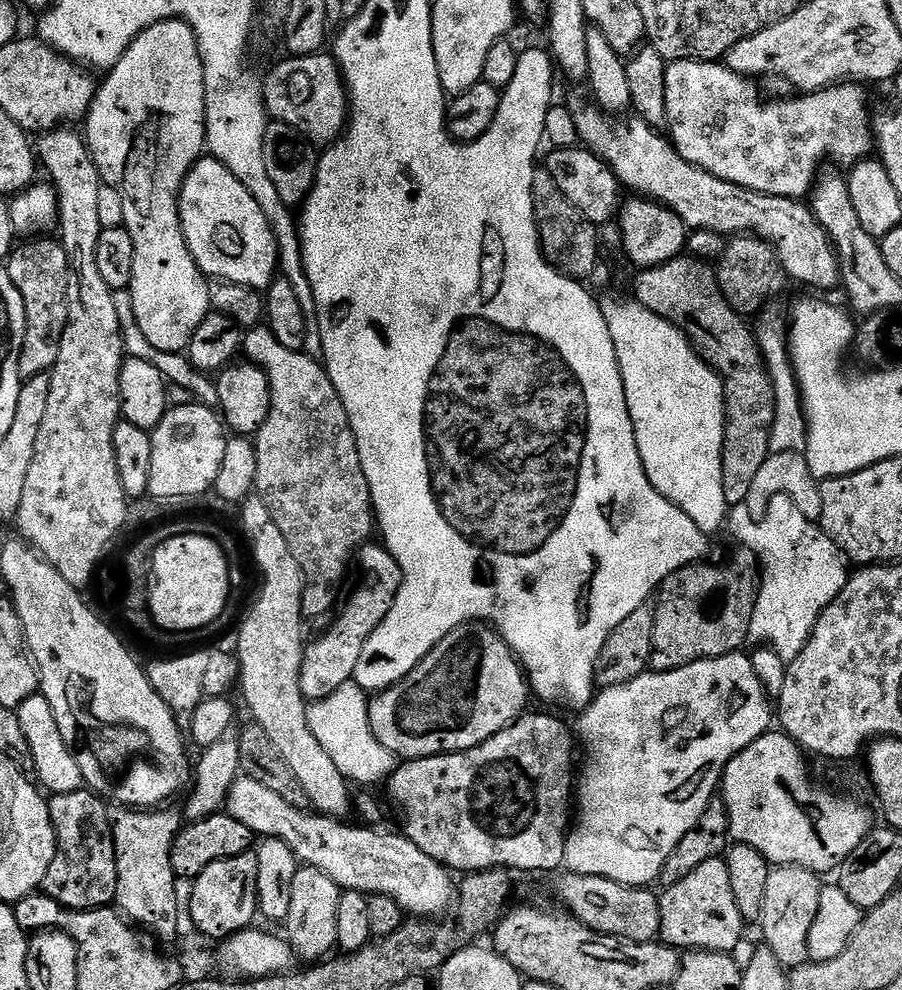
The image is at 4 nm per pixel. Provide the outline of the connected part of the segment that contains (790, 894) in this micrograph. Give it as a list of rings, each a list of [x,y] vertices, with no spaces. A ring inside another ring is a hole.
[[[793,864],[773,867],[766,878],[766,895],[762,897],[762,914],[758,927],[764,931],[763,943],[786,970],[809,963],[810,930],[818,915],[818,898],[825,885],[817,873]]]

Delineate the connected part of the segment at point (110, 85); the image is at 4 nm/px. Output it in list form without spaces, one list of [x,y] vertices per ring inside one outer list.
[[[163,20],[158,22],[154,26],[147,28],[142,34],[138,34],[138,38],[134,38],[134,42],[130,42],[126,54],[122,54],[122,58],[116,63],[115,68],[111,69],[105,76],[108,77],[102,80],[102,83],[97,87],[96,97],[92,99],[92,106],[88,109],[86,139],[88,149],[92,152],[94,162],[100,171],[101,181],[107,187],[116,188],[118,194],[122,194],[122,206],[126,210],[124,227],[128,229],[128,233],[134,238],[134,278],[130,289],[132,301],[134,302],[134,314],[138,314],[138,326],[142,326],[142,334],[146,334],[146,339],[150,341],[150,346],[167,352],[184,352],[188,347],[188,343],[192,341],[194,330],[198,330],[198,326],[202,326],[204,319],[210,315],[212,306],[210,290],[208,289],[209,277],[205,276],[200,267],[194,262],[194,258],[186,246],[186,238],[182,234],[182,222],[180,221],[180,191],[184,185],[184,179],[188,177],[190,170],[196,165],[196,161],[201,159],[206,152],[204,111],[206,110],[206,98],[208,95],[204,85],[204,63],[200,57],[198,38],[194,34],[194,30],[184,20]]]

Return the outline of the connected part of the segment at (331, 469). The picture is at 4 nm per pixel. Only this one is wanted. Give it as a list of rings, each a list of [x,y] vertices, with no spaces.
[[[267,326],[247,329],[242,352],[270,378],[270,414],[266,414],[266,422],[262,422],[254,437],[258,454],[256,492],[259,499],[266,502],[270,514],[274,514],[278,530],[282,530],[298,566],[304,571],[306,583],[302,610],[305,617],[324,616],[337,607],[339,584],[347,572],[349,575],[356,553],[374,536],[372,495],[362,470],[358,442],[354,438],[346,406],[342,406],[342,398],[338,398],[338,390],[334,390],[334,382],[330,382],[330,374],[315,355],[282,346]]]

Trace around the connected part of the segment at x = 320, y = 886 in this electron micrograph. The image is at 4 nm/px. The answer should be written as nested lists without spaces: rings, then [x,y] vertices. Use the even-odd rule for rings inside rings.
[[[307,866],[297,867],[296,873],[294,874],[294,891],[290,897],[290,914],[286,921],[286,927],[288,927],[286,941],[299,959],[301,956],[302,959],[308,960],[304,962],[323,961],[325,957],[331,953],[328,951],[330,951],[331,948],[333,950],[337,947],[338,906],[341,893],[342,889],[336,885],[334,878],[326,878],[326,874],[322,874],[322,870]]]

